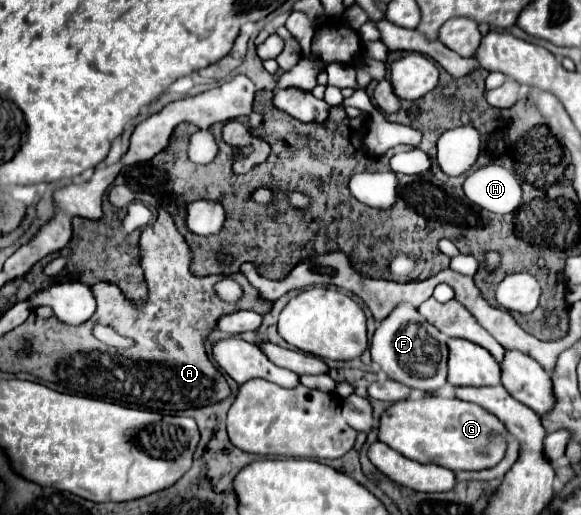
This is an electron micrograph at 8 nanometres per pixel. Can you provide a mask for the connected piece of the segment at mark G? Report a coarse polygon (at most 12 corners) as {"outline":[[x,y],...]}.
{"outline":[[400,400],[378,440],[416,462],[484,470],[508,430],[476,404]]}

